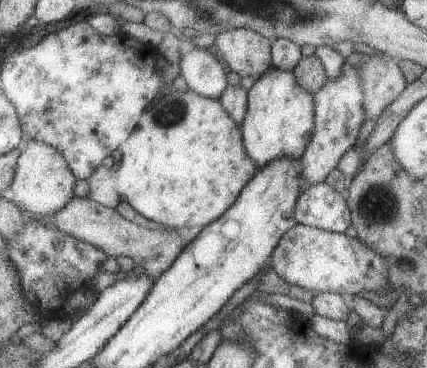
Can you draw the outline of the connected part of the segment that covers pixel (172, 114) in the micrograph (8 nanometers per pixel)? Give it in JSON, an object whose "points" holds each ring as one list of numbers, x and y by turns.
{"points":[[188,89,186,92,179,92,173,90,167,93,161,98,155,98,154,102,151,102,151,106,143,113,140,126,136,129,136,132,120,147,122,150,122,159,120,160,120,167,117,174,117,192,124,198,124,200,139,214,153,221,165,228,180,229,185,226,203,226,204,228,214,222,217,218,230,209,232,205,237,201,239,194,250,183,251,178,257,172,257,164,254,160,246,154,246,150,242,144,242,132,241,128,233,119,227,115,225,108,222,104,213,98,205,98,197,92]]}

